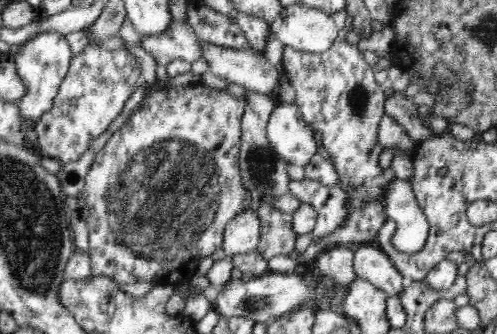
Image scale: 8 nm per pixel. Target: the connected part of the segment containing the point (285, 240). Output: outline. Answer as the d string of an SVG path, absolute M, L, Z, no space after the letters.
M265 203L256 212L260 219L260 243L257 252L267 261L292 253L298 237L293 229L292 214Z

